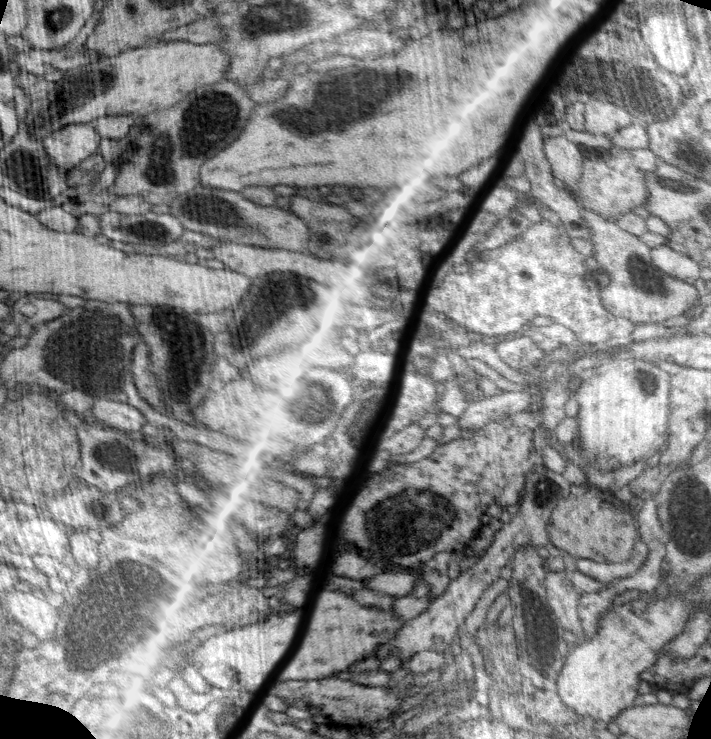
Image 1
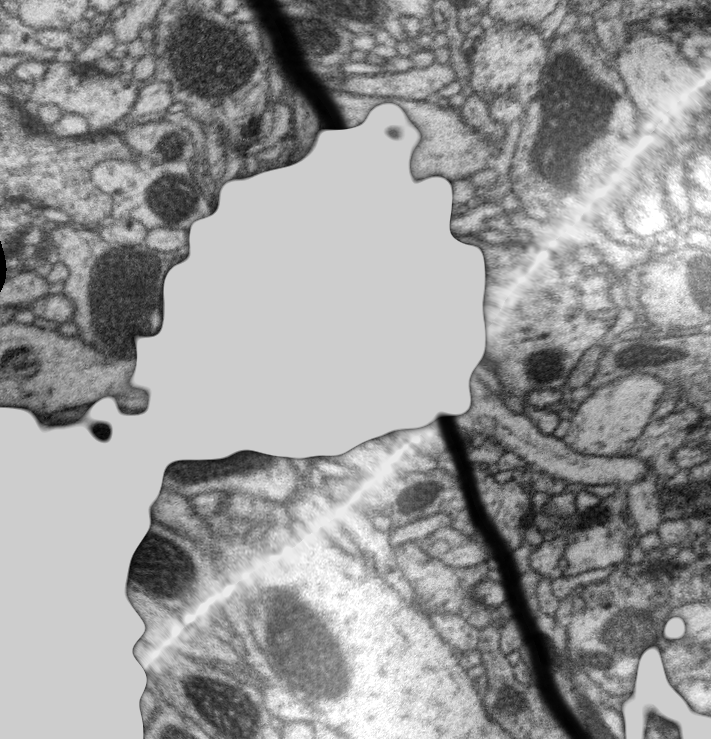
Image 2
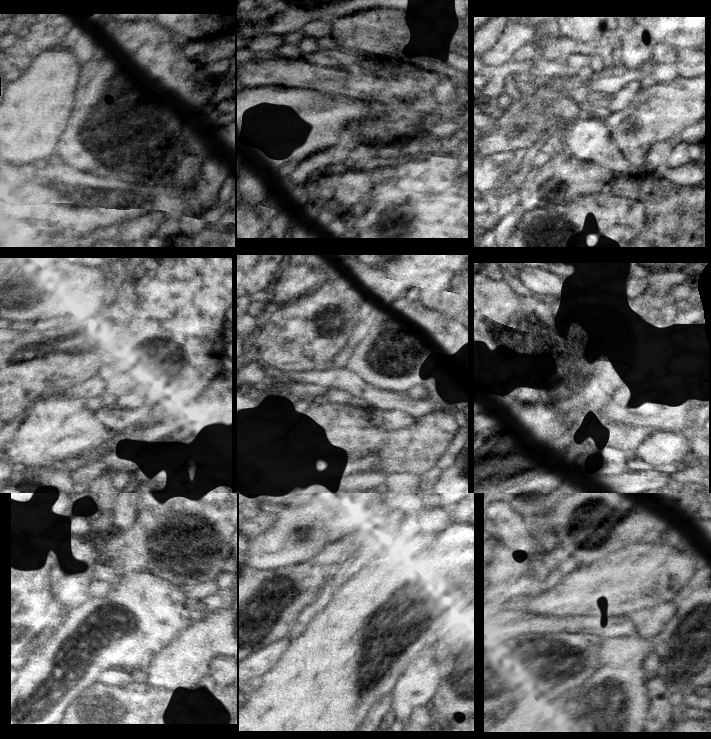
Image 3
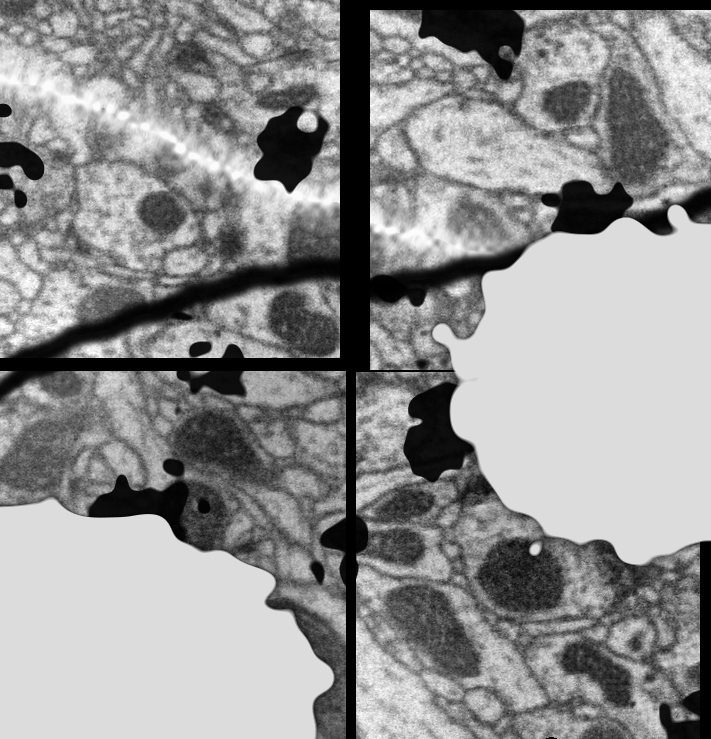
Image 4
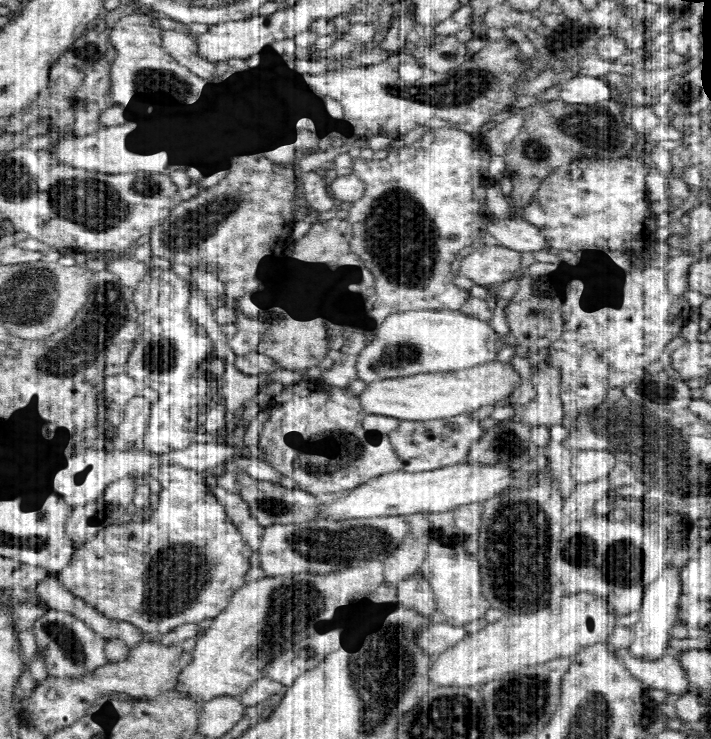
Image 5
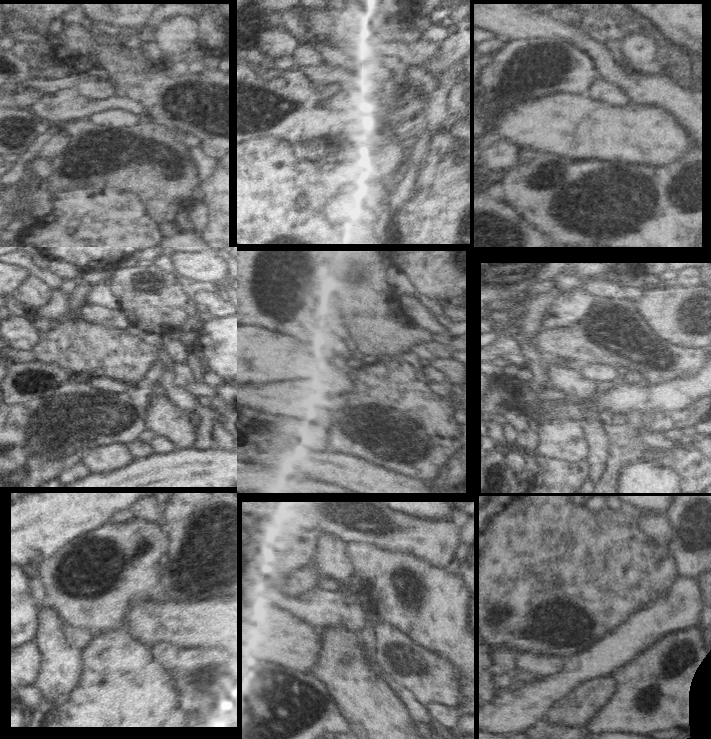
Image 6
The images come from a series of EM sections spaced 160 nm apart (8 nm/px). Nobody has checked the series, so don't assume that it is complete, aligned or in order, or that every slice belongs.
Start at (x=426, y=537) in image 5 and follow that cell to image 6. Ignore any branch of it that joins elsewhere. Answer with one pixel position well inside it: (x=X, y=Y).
(x=332, y=558)

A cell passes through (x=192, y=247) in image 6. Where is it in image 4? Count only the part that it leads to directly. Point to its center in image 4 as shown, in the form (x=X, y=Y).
(x=185, y=262)

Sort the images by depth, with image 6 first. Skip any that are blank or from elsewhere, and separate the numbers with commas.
6, 5, 4, 3, 2, 1

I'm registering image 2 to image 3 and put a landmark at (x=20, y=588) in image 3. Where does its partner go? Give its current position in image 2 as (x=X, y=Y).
(x=622, y=616)

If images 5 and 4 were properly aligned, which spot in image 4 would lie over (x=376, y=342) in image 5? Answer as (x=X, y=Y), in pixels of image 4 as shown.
(x=322, y=308)

